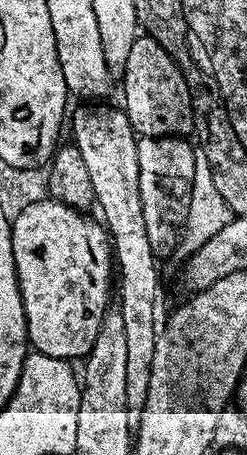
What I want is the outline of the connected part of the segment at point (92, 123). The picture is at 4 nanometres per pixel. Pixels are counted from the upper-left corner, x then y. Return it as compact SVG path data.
M80 105L76 112L71 112L71 142L82 153L86 161L86 170L90 172L90 182L96 194L95 206L100 207L102 222L110 236L114 252L114 263L118 268L118 310L122 317L122 326L126 328L126 405L128 406L128 424L133 429L140 426L142 409L146 405L146 393L150 389L150 373L154 361L154 345L158 334L156 323L156 290L160 287L160 271L156 268L157 252L153 251L150 239L146 237L146 221L142 218L142 197L138 193L138 149L137 136L132 130L127 113L119 106Z

